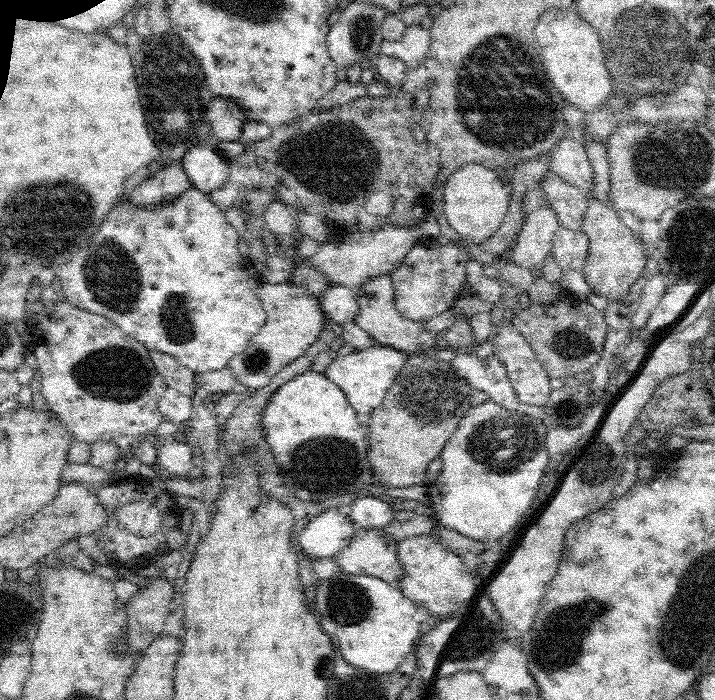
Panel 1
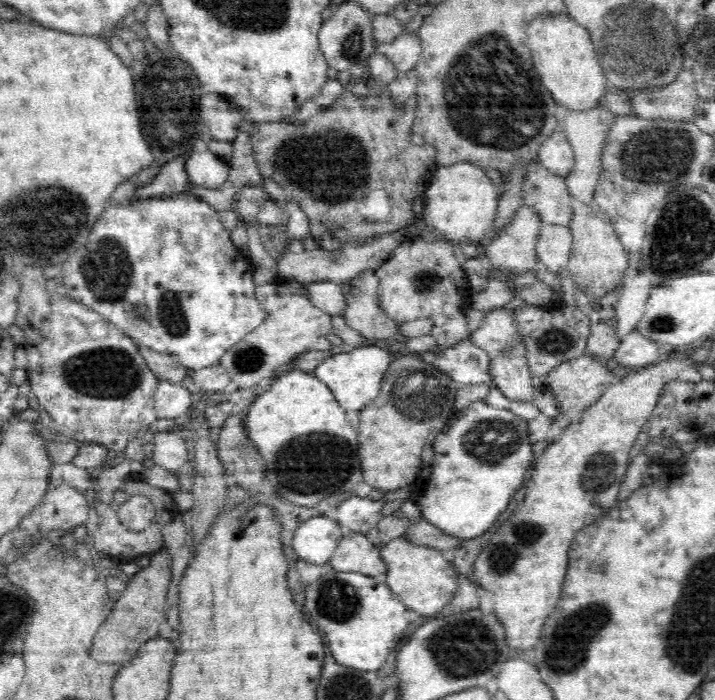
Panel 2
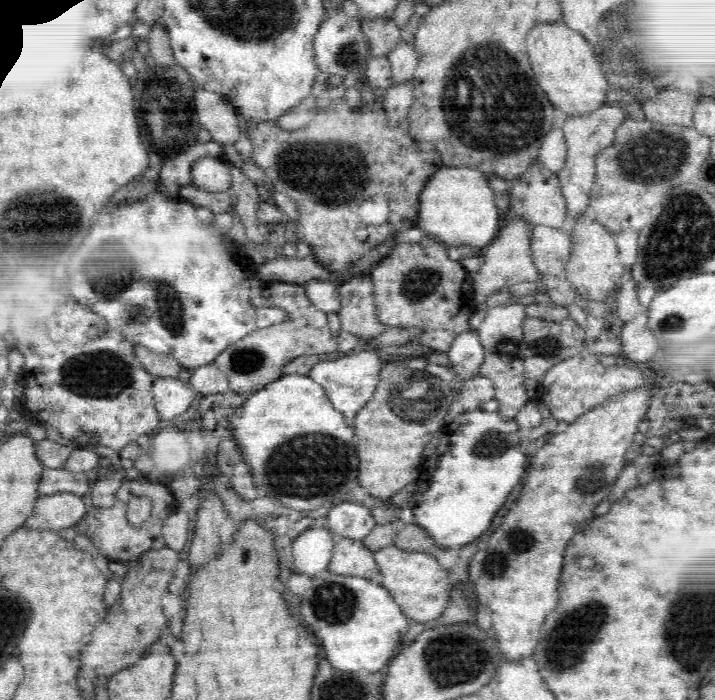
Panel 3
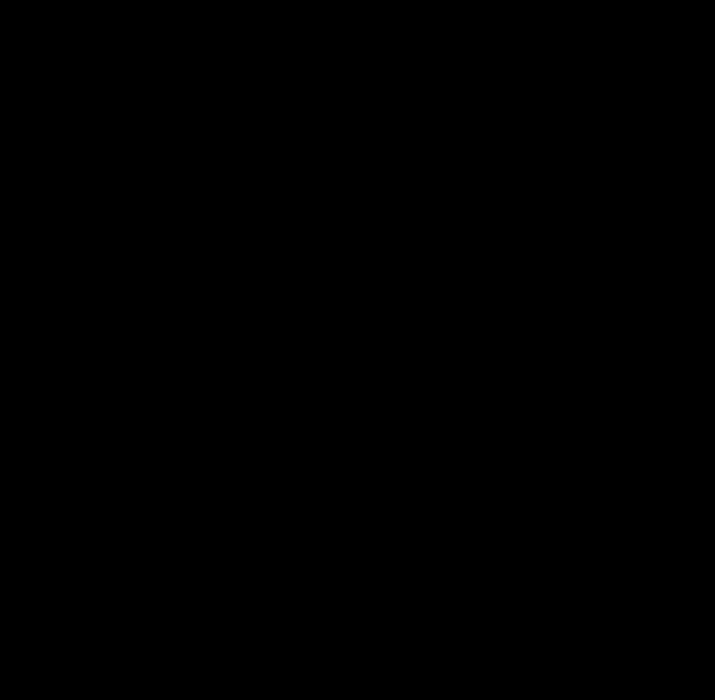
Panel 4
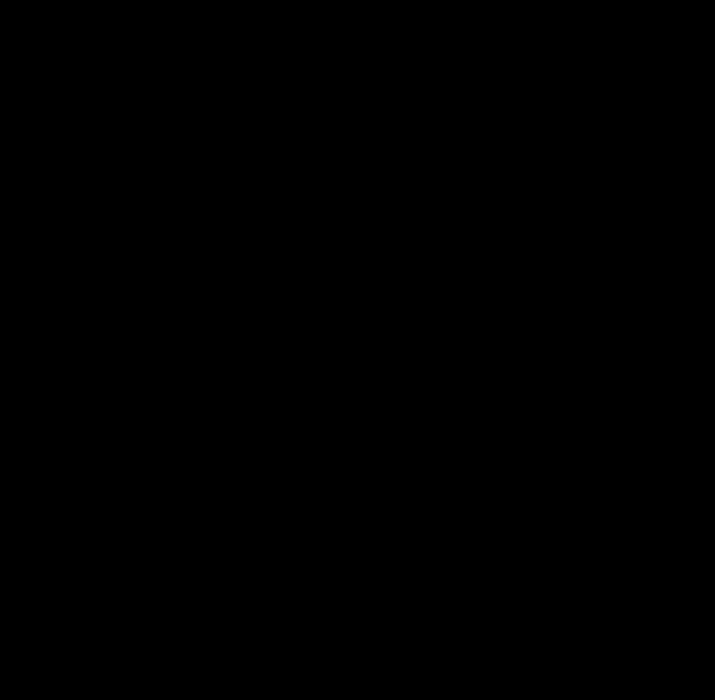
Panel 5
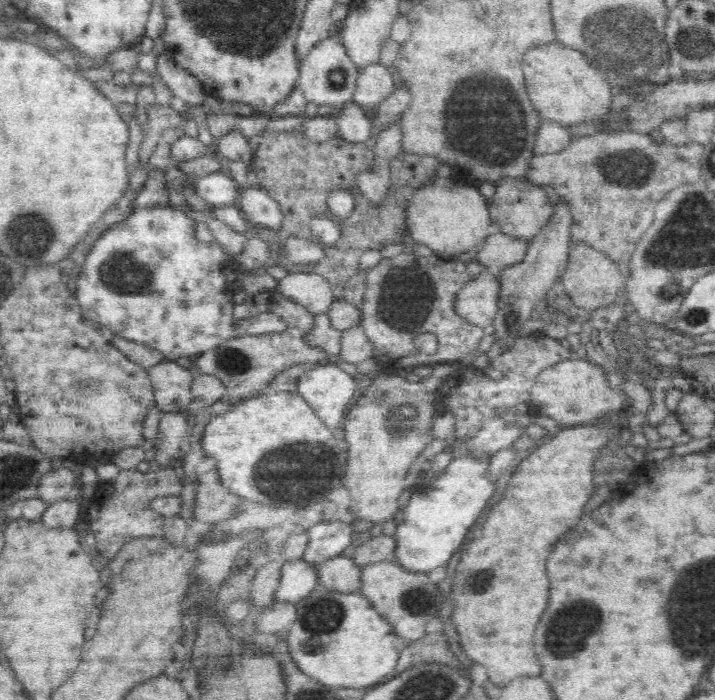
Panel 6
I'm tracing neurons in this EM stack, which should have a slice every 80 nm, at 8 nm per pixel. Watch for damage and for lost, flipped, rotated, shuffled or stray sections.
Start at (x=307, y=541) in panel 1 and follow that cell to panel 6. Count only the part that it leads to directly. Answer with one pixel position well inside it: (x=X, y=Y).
(x=298, y=580)

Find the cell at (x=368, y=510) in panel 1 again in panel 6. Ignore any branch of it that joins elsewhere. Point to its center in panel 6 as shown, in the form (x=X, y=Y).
(x=327, y=540)

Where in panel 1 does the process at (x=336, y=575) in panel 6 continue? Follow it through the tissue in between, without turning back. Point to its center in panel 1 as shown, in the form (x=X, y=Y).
(x=374, y=553)

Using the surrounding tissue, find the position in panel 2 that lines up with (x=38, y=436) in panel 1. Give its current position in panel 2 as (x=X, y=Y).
(x=32, y=432)

